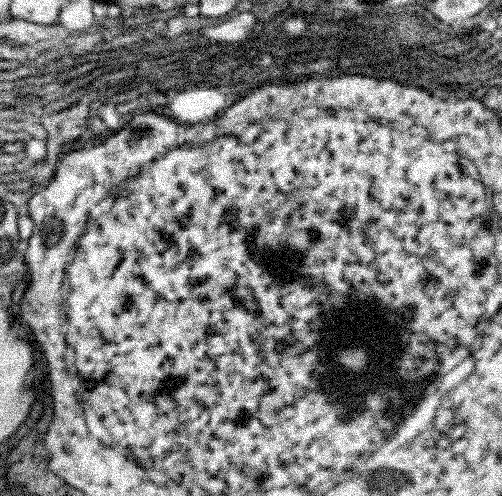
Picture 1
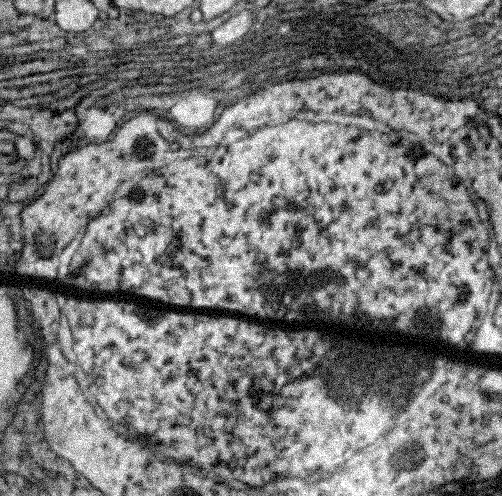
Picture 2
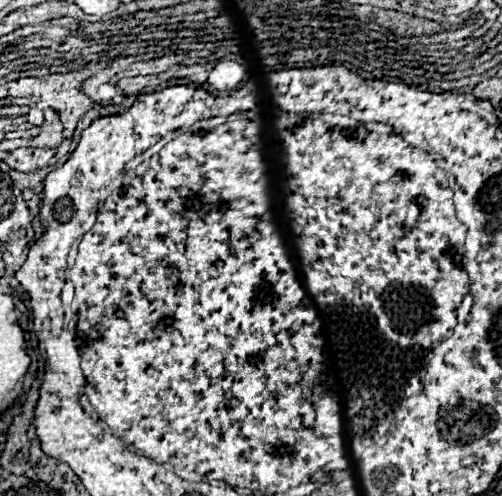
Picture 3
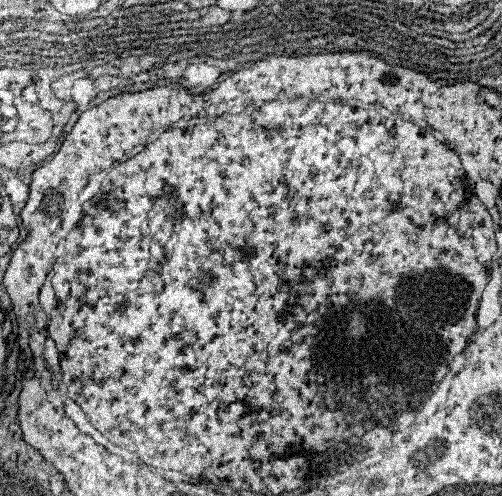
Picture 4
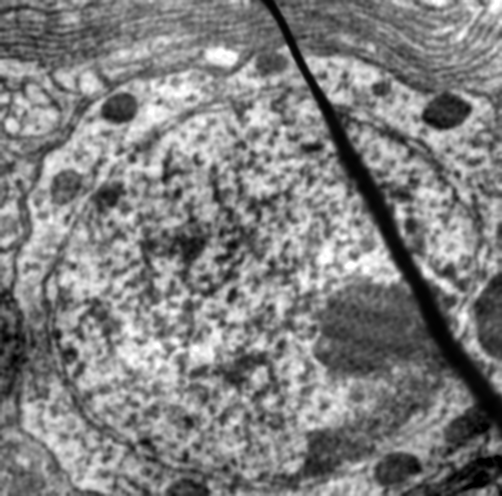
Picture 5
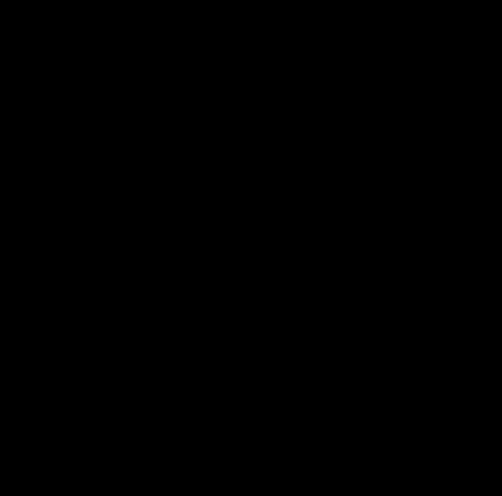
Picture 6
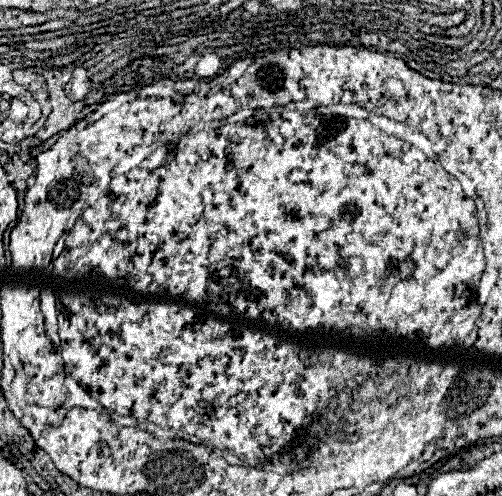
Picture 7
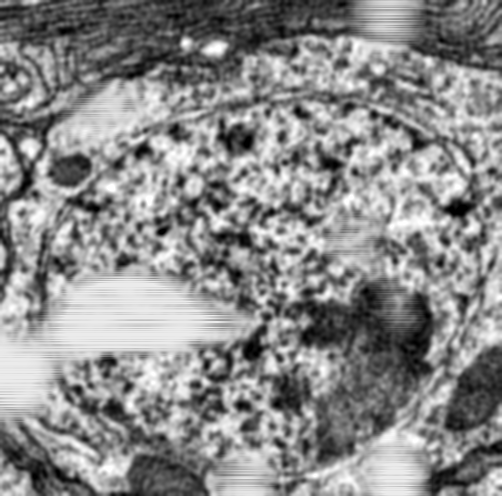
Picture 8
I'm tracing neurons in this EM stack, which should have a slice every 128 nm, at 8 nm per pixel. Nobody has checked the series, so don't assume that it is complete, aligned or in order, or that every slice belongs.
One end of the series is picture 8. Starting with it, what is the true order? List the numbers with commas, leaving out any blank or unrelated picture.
8, 7, 5, 4, 3, 2, 1

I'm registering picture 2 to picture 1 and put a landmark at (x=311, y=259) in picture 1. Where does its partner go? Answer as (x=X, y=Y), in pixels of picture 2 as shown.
(x=306, y=277)

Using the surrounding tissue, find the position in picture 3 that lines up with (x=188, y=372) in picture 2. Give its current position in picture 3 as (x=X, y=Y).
(x=201, y=383)

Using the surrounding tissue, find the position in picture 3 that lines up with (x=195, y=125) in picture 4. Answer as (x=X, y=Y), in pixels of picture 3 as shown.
(x=217, y=118)

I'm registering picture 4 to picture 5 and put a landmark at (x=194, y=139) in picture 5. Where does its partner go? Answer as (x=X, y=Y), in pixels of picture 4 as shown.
(x=178, y=149)

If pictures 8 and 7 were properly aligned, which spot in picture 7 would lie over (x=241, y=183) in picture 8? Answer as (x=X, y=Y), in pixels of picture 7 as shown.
(x=239, y=201)

